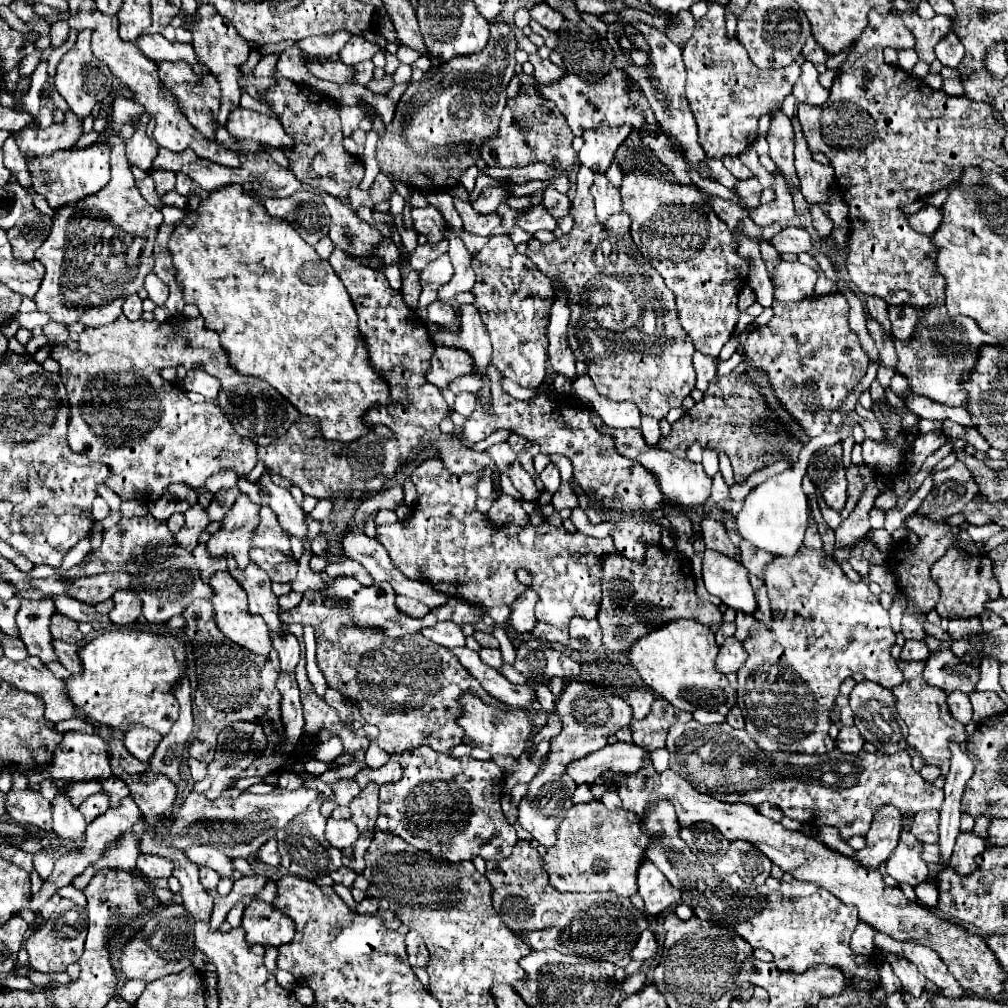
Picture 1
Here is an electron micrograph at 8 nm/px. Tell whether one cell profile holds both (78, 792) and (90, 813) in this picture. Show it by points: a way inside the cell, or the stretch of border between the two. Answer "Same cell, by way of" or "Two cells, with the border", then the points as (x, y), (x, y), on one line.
Two cells, with the border (79, 808), (80, 805), (86, 799), (88, 799), (88, 797), (90, 797), (90, 795), (99, 793), (102, 790)

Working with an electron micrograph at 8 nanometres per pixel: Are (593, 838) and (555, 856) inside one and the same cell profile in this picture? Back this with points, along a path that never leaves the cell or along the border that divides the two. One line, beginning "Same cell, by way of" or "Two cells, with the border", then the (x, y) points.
Same cell, by way of (564, 847)

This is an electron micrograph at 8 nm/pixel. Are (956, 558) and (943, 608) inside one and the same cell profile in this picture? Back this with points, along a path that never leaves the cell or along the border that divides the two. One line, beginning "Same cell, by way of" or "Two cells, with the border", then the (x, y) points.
Same cell, by way of (950, 583)

